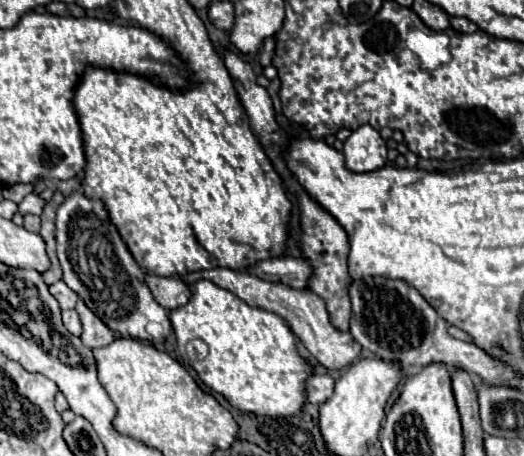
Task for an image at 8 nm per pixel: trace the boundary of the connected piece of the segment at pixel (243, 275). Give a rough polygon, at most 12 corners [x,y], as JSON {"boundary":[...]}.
{"boundary":[[225,267],[201,277],[245,303],[277,313],[327,369],[361,353],[351,331],[331,323],[311,289]]}

